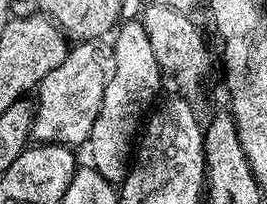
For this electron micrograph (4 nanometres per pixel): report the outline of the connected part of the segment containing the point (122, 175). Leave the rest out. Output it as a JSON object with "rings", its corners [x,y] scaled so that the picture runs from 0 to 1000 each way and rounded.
{"rings":[[[524,103],[468,113],[453,118],[419,191],[427,358],[390,436],[390,495],[375,515],[360,613],[345,613],[345,652],[330,686],[337,760],[352,775],[341,779],[345,809],[431,907],[453,907],[472,877],[524,627],[569,510],[596,480],[592,441],[607,426],[607,387],[614,392],[610,353],[584,299],[584,260],[569,260],[569,211],[554,201],[539,123]]]}

